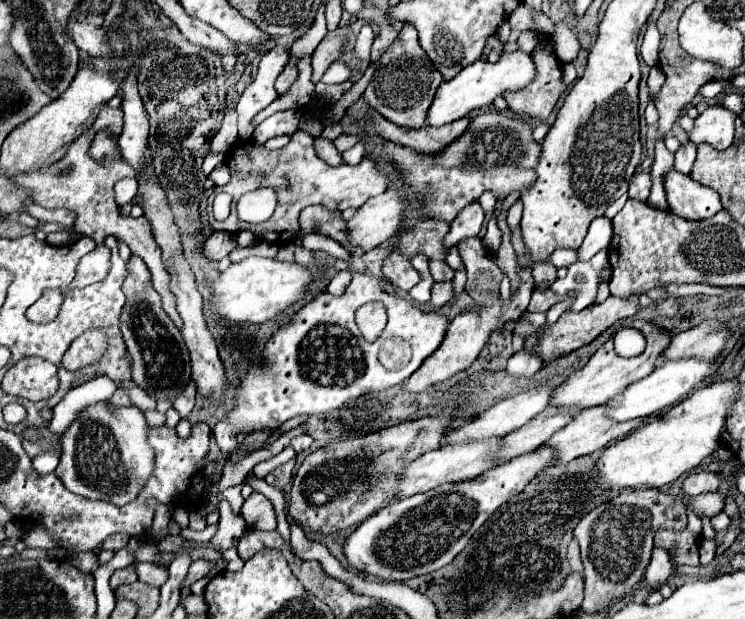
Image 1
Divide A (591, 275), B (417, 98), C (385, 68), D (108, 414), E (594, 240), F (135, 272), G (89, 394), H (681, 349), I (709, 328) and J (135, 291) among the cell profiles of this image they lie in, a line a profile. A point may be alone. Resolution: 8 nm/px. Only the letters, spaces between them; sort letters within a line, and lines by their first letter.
A
B C
D
E
F J
G
H I

